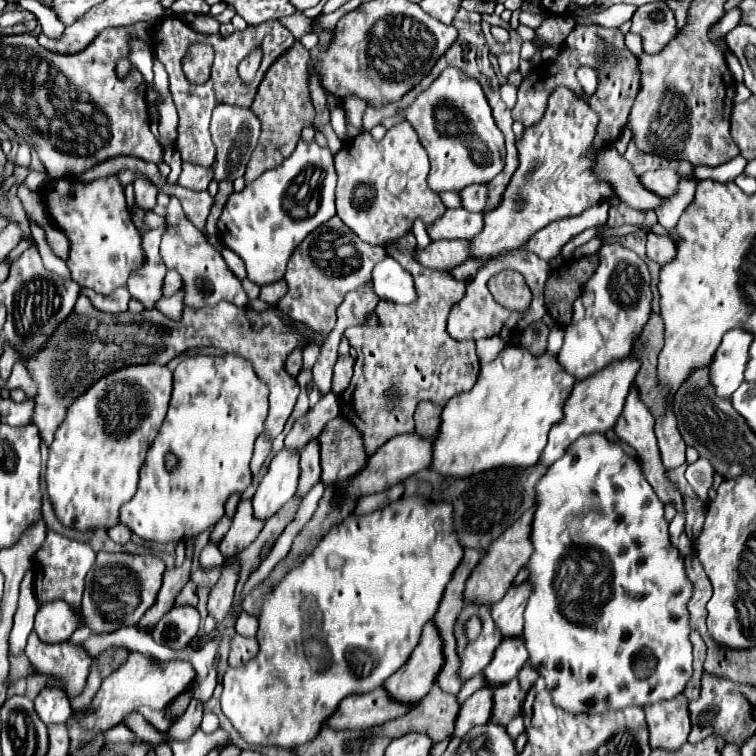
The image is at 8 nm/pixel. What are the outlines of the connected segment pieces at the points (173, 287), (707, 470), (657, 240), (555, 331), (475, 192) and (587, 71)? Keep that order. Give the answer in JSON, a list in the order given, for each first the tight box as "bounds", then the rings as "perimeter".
[{"bounds":[165,269,181,297],"perimeter":[[[169,269],[167,275],[165,275],[165,297],[173,295],[179,287],[181,287],[181,277],[179,277],[179,273],[173,271],[173,269]]]},{"bounds":[685,459,713,501],"perimeter":[[[697,459],[697,463],[687,465],[685,477],[689,481],[689,485],[693,487],[693,491],[701,497],[701,501],[707,501],[707,491],[713,483],[713,467],[707,459]]]},{"bounds":[647,233,673,265],"perimeter":[[[649,233],[647,235],[647,257],[659,265],[665,265],[669,263],[669,259],[673,259],[673,241],[669,237],[663,237],[663,235],[655,235],[655,233]]]},{"bounds":[547,325,563,355],"perimeter":[[[555,325],[551,329],[551,335],[549,335],[549,345],[547,345],[547,353],[555,355],[559,349],[561,349],[561,343],[563,343],[563,329],[559,325]]]},{"bounds":[461,183,487,211],"perimeter":[[[475,183],[465,187],[465,191],[461,191],[461,199],[463,199],[463,207],[469,211],[485,211],[487,205],[487,183]]]},{"bounds":[577,67,597,97],"perimeter":[[[579,67],[577,69],[577,79],[579,79],[585,95],[589,97],[593,85],[597,85],[597,73],[595,73],[595,69],[591,69],[591,67]]]}]

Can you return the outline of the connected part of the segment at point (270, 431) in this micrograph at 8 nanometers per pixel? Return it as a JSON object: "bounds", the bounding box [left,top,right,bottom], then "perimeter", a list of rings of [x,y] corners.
{"bounds":[145,301,305,437],"perimeter":[[[219,301],[215,307],[203,307],[203,309],[189,309],[189,329],[177,329],[177,331],[187,331],[187,339],[173,343],[173,347],[155,347],[155,355],[153,361],[145,361],[145,363],[169,363],[169,359],[173,359],[175,355],[183,353],[189,347],[217,347],[223,349],[227,353],[233,355],[243,355],[245,359],[251,361],[257,377],[269,387],[269,417],[265,423],[265,433],[269,437],[277,437],[283,427],[285,421],[289,419],[297,395],[299,395],[299,385],[295,381],[295,377],[291,377],[285,371],[285,359],[287,355],[297,347],[303,345],[305,339],[283,319],[279,319],[271,309],[257,313],[251,307],[233,307],[233,303],[229,301]]]}

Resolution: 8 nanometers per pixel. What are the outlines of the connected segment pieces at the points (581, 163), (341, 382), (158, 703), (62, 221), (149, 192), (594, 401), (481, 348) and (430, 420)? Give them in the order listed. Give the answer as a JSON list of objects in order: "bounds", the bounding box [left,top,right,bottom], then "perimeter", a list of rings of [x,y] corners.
[{"bounds":[471,87,613,259],"perimeter":[[[557,87],[549,95],[545,119],[526,128],[522,138],[516,140],[519,169],[505,189],[501,207],[485,213],[485,229],[471,239],[475,259],[495,257],[503,249],[513,249],[551,221],[579,215],[613,195],[611,187],[591,173],[599,153],[591,149],[597,123],[597,113],[569,87]]]},{"bounds":[333,355,355,395],"perimeter":[[[339,355],[337,357],[335,373],[333,373],[333,393],[335,395],[345,391],[345,387],[349,385],[351,375],[353,375],[353,365],[355,365],[355,359],[351,355]]]},{"bounds":[73,653,195,735],"perimeter":[[[129,653],[129,659],[117,671],[113,671],[109,677],[103,679],[101,689],[93,697],[91,705],[85,711],[73,711],[73,719],[81,725],[83,731],[101,735],[101,733],[117,727],[119,723],[123,723],[127,715],[137,713],[139,707],[163,709],[183,689],[189,687],[193,677],[195,677],[195,671],[193,671],[191,663],[163,661],[159,665],[151,665],[149,659],[143,657],[141,653]]]},{"bounds":[41,175,143,295],"perimeter":[[[117,175],[99,177],[93,181],[49,181],[47,195],[45,191],[41,191],[41,199],[53,223],[69,239],[71,249],[67,257],[67,267],[71,269],[75,283],[79,283],[81,287],[91,287],[101,295],[109,295],[111,291],[127,285],[131,271],[143,267],[143,237],[127,213],[125,189]]]},{"bounds":[133,179,157,211],"perimeter":[[[137,179],[133,183],[135,187],[135,201],[143,211],[151,211],[155,207],[155,197],[157,197],[157,187],[147,181],[147,179]]]},{"bounds":[539,355,639,465],"perimeter":[[[629,355],[621,363],[611,363],[609,367],[605,367],[605,371],[599,371],[597,375],[593,375],[593,379],[583,379],[581,383],[575,383],[569,399],[565,401],[563,419],[555,423],[553,429],[549,431],[549,441],[541,453],[539,463],[545,463],[545,465],[555,463],[565,453],[565,447],[571,441],[575,441],[579,435],[593,433],[593,431],[605,435],[609,429],[613,429],[615,421],[619,419],[623,411],[625,397],[629,393],[631,383],[635,381],[637,371],[639,371],[639,361],[633,359],[633,355]]]},{"bounds":[476,337,505,363],"perimeter":[[[493,337],[493,339],[481,339],[476,341],[476,353],[481,363],[489,363],[493,361],[499,351],[505,347],[505,343],[501,343],[499,337]]]},{"bounds":[415,401,441,439],"perimeter":[[[423,401],[419,403],[417,411],[415,411],[415,431],[419,437],[423,439],[431,439],[435,437],[437,429],[439,429],[439,423],[441,423],[441,405],[437,403],[431,403],[431,401]]]}]

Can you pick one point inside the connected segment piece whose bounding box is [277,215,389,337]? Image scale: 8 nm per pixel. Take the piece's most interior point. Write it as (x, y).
(332, 261)

